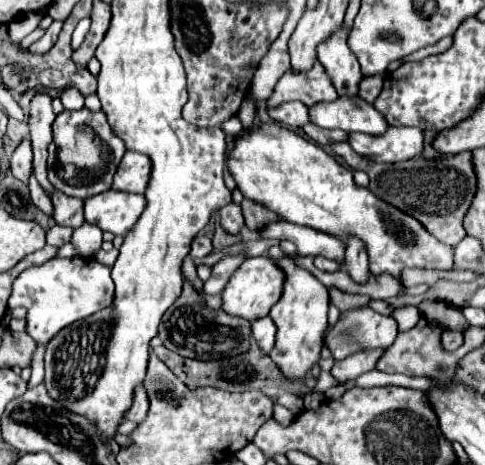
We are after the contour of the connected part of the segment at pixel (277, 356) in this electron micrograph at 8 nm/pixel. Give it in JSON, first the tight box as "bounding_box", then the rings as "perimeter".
{"bounding_box":[269,260,327,380],"perimeter":[[[277,260],[279,268],[285,272],[285,288],[281,300],[271,308],[269,316],[277,326],[277,340],[271,350],[271,360],[277,364],[281,374],[289,380],[303,380],[307,372],[319,362],[323,348],[323,332],[327,328],[327,288],[307,270],[297,268],[293,260]]]}

